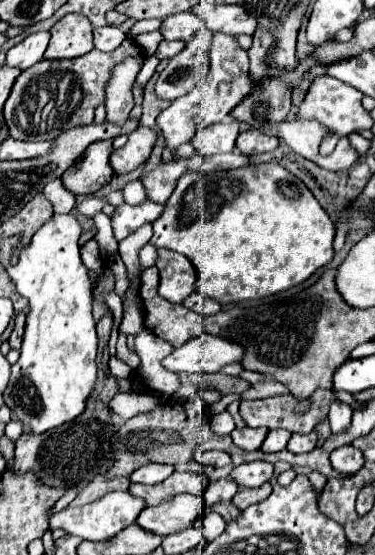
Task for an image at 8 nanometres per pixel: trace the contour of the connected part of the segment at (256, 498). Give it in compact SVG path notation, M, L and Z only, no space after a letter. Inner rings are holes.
M266 482L266 484L262 484L260 488L240 488L238 492L236 492L236 496L232 498L232 504L236 506L236 508L240 508L240 510L246 510L248 506L252 506L252 504L256 504L256 502L262 502L264 498L268 498L268 494L272 492L272 486L270 486L270 482Z

